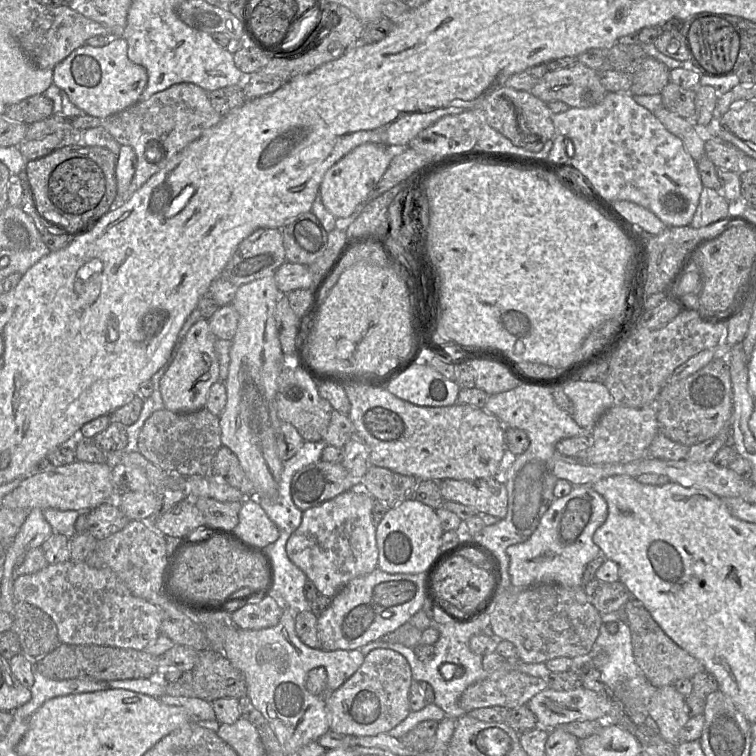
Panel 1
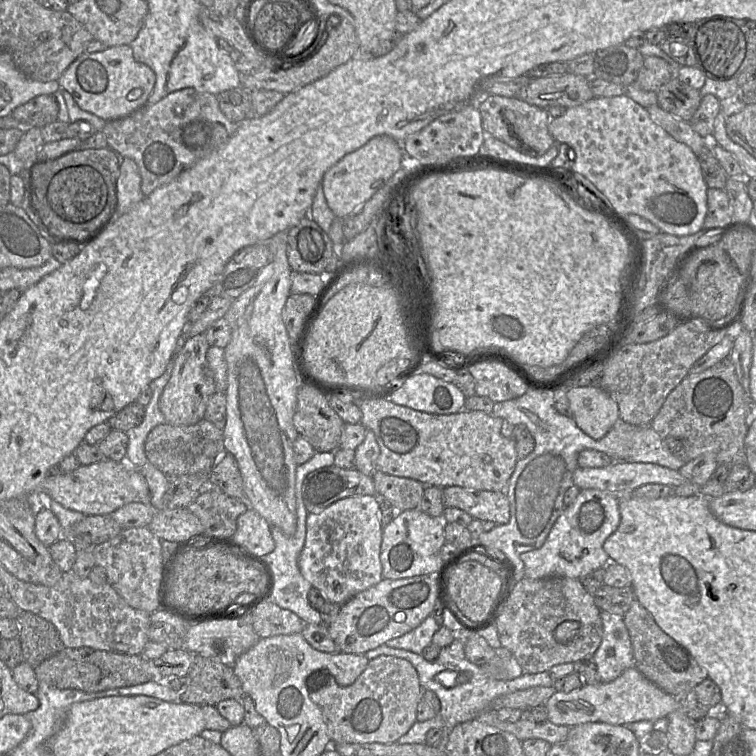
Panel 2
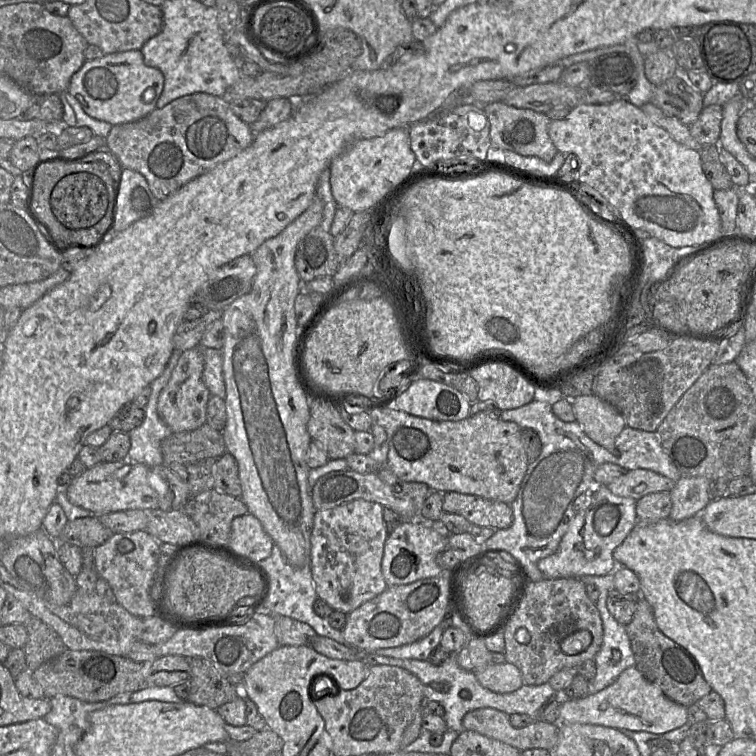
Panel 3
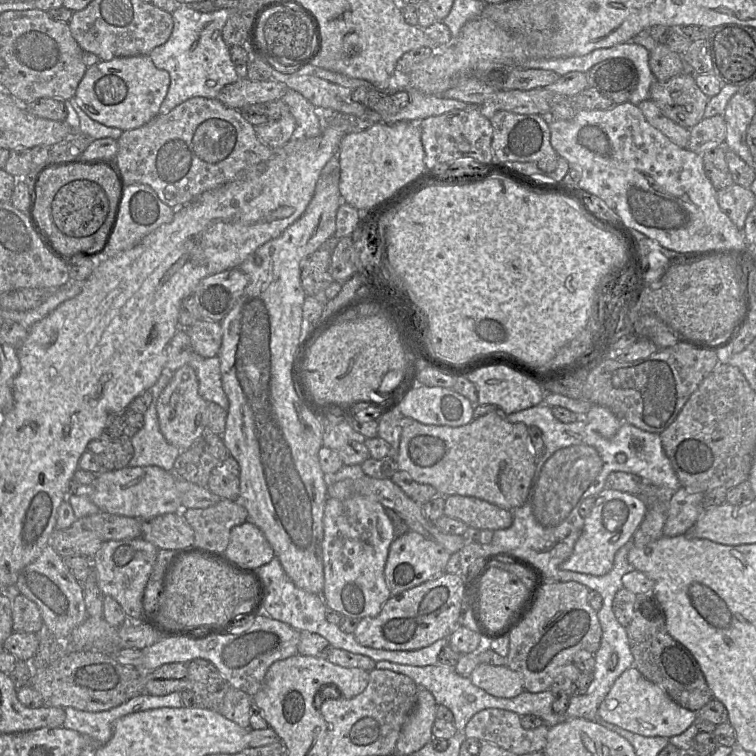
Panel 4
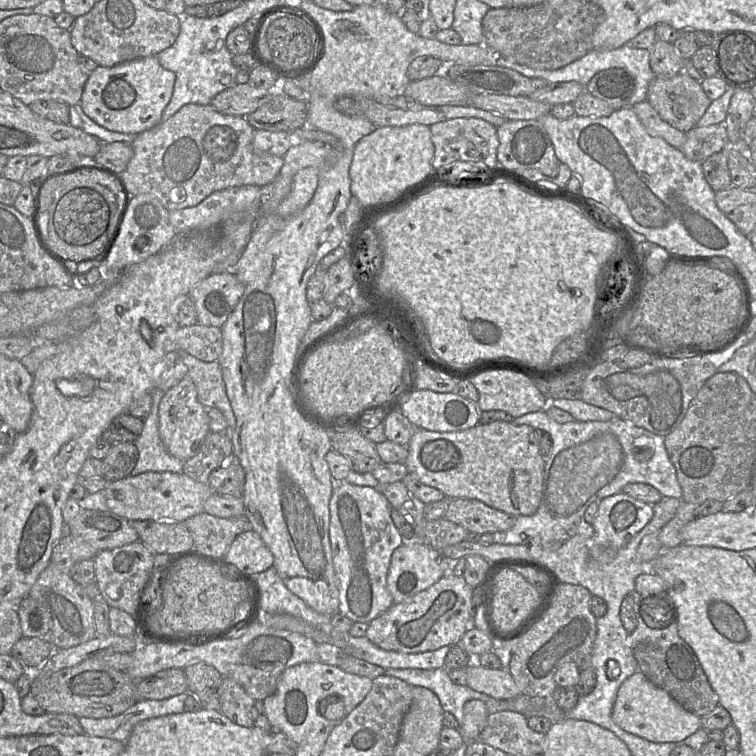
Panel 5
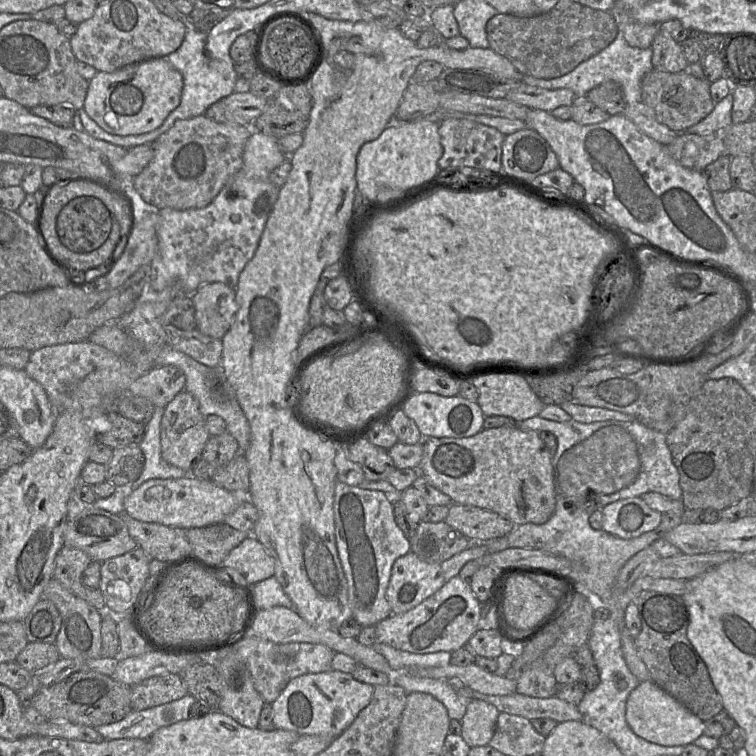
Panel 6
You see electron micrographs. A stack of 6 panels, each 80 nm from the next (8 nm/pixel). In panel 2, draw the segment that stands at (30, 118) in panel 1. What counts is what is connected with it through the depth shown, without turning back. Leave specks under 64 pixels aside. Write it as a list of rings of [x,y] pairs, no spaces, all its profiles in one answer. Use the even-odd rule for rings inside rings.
[[[40,95],[15,108],[11,117],[19,122],[44,127],[58,120],[59,105],[53,95]]]

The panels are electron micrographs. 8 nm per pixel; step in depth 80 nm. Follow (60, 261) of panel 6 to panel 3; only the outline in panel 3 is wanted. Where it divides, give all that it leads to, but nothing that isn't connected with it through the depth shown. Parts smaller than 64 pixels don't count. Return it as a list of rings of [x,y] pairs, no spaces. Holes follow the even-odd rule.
[[[98,150],[74,160],[50,159],[34,171],[32,214],[49,232],[59,252],[77,247],[96,249],[112,228],[123,167],[109,151]]]

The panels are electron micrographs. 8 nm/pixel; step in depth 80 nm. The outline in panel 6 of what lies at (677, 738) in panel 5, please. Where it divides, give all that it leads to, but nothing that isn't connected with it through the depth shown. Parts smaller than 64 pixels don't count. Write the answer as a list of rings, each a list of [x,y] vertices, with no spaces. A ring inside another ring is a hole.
[[[652,681],[640,682],[626,702],[625,718],[631,730],[644,740],[661,746],[686,746],[704,734],[705,722]]]

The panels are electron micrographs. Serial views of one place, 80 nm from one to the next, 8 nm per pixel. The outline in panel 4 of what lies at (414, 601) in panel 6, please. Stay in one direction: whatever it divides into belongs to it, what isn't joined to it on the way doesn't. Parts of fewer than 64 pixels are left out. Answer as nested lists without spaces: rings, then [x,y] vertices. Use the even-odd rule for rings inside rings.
[[[409,530],[392,541],[384,569],[385,581],[392,595],[398,595],[446,573],[451,553],[438,543]]]

